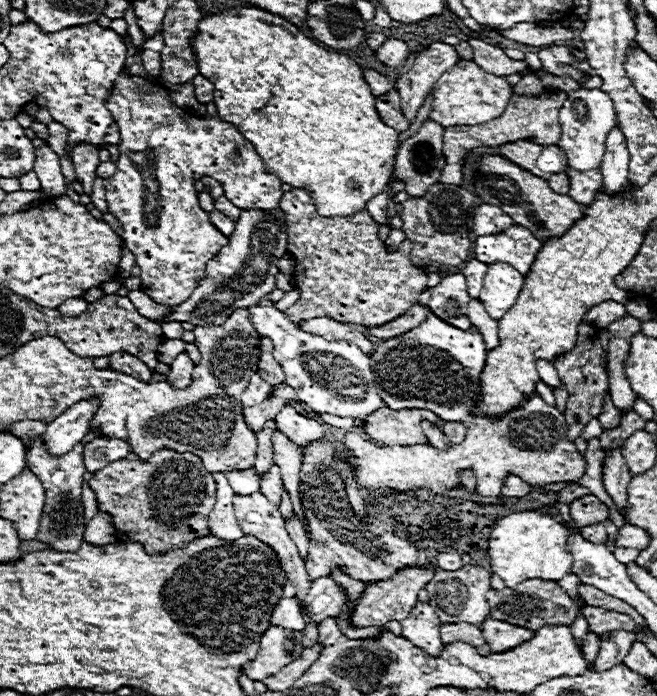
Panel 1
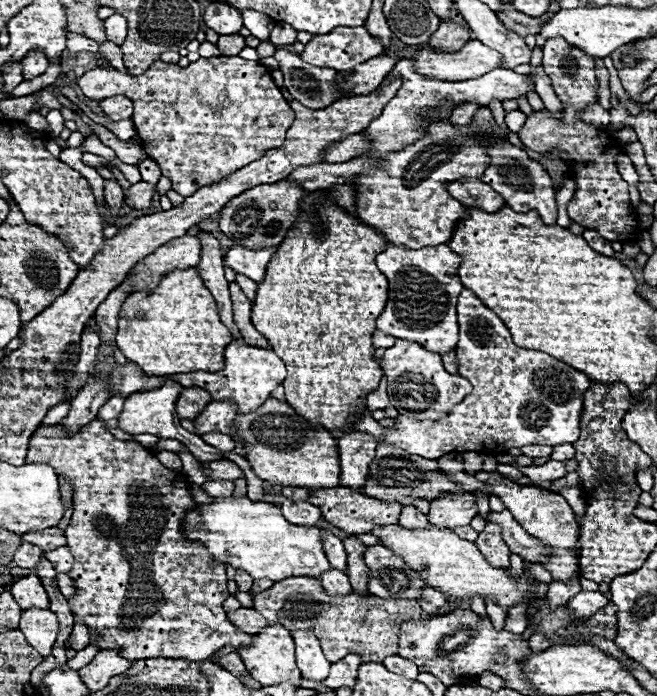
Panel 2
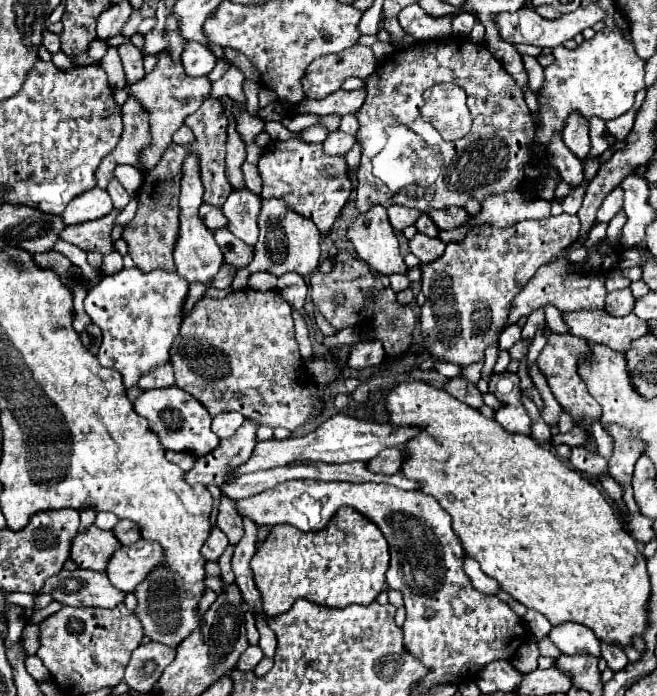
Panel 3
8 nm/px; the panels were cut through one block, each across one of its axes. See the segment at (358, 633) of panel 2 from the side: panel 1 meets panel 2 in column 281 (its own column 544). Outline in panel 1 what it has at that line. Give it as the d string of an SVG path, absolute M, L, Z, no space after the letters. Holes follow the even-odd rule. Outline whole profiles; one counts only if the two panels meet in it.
M524 580L522 584L518 584L518 588L502 588L502 590L490 588L486 594L486 602L490 606L490 616L494 620L530 628L534 632L546 624L570 626L576 620L576 616L582 614L582 606L576 606L572 598L556 582L546 580Z

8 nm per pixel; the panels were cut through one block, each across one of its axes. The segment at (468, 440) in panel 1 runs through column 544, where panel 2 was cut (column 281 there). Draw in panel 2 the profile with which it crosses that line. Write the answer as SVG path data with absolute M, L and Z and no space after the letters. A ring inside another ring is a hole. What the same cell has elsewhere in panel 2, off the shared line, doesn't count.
M268 398L258 410L238 414L234 424L234 428L238 430L238 440L246 446L246 460L262 480L270 484L298 486L310 490L340 486L336 438L326 428L314 428L286 402Z

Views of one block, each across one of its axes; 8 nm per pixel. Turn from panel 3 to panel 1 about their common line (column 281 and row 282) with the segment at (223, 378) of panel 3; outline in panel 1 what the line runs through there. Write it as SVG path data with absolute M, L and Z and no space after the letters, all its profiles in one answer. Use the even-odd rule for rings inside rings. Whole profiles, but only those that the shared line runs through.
M298 188L284 192L280 200L280 208L286 214L286 234L288 234L288 254L296 260L294 280L296 288L300 290L300 298L294 306L286 308L286 316L300 326L302 320L328 316L340 324L354 324L364 328L380 328L398 316L404 316L424 292L428 276L414 266L410 252L414 244L404 240L398 250L390 250L386 240L380 240L382 224L376 224L374 218L366 212L356 212L354 216L320 216L316 210L314 200Z

